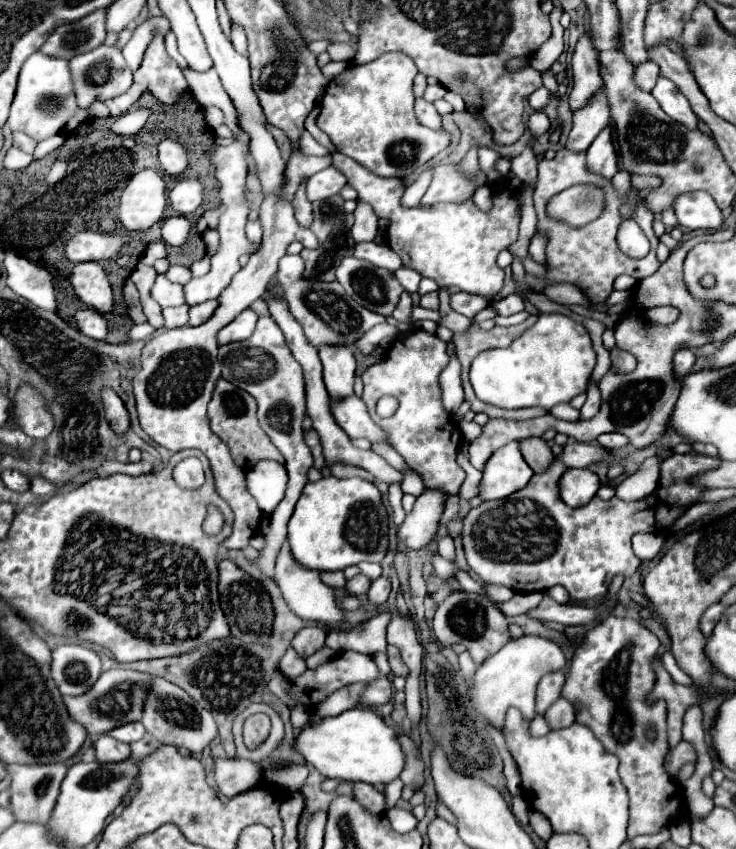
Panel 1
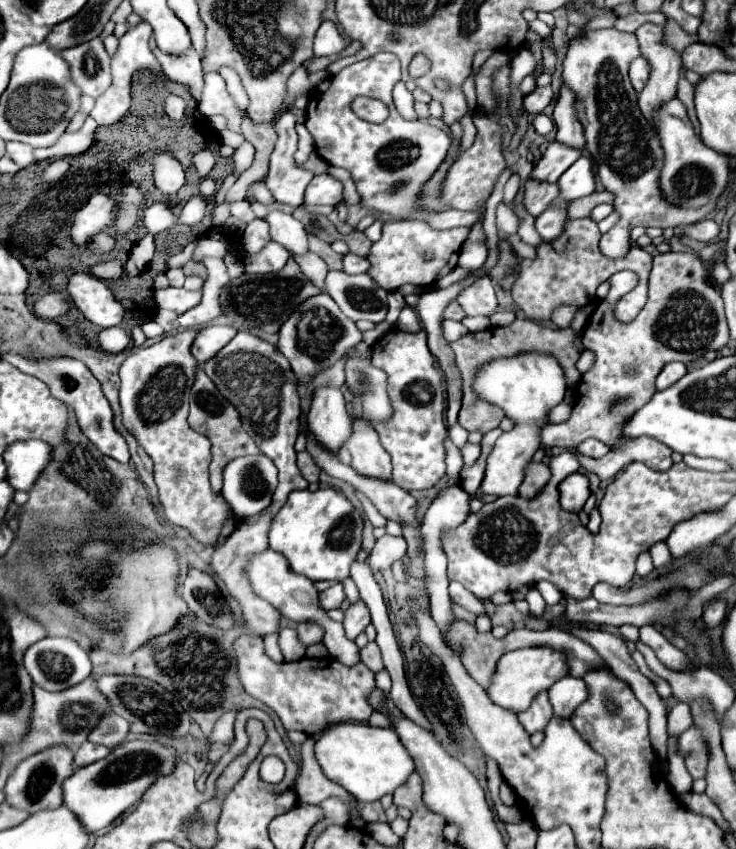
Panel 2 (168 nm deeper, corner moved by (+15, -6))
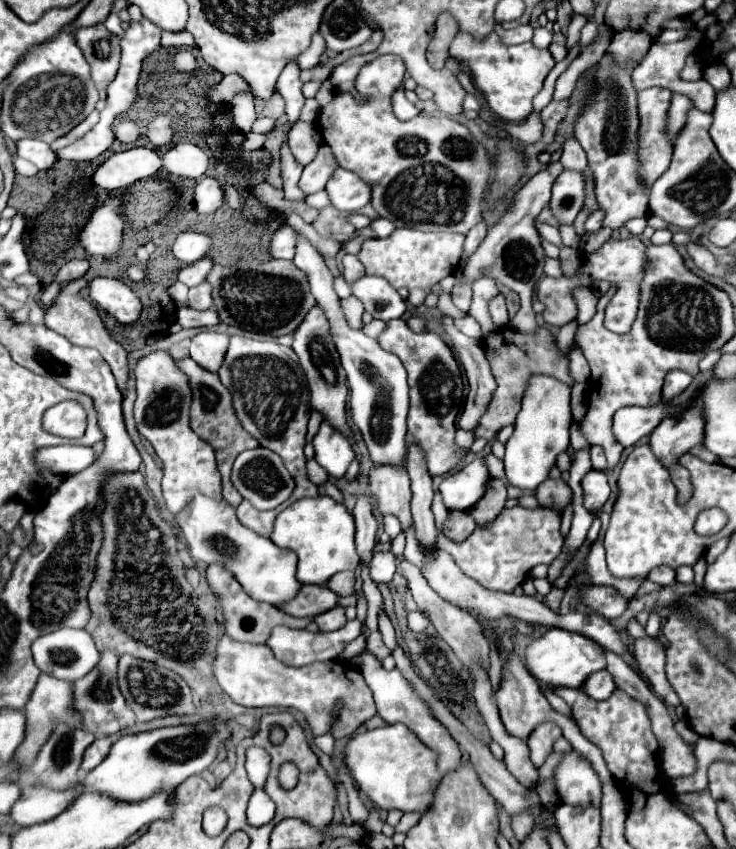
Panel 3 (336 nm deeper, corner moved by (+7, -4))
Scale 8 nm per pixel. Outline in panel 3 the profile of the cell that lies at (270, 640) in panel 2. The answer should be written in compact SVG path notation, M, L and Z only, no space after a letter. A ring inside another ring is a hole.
M355 619L355 621L349 621L345 627L337 629L337 631L329 631L329 633L311 633L307 629L291 629L291 627L275 627L267 639L267 645L269 649L273 651L273 655L283 661L285 665L289 667L303 667L303 665L309 665L309 663L315 663L315 661L327 661L327 659L335 659L349 641L353 641L361 631L361 621Z

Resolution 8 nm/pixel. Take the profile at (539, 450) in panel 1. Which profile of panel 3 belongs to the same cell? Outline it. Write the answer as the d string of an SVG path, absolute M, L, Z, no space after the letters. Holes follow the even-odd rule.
M547 479L537 487L537 499L543 507L563 511L573 501L573 491L563 479Z

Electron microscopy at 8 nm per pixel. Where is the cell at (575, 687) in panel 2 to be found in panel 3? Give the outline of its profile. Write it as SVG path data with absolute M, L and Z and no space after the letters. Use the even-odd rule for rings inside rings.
M603 669L603 671L593 673L593 677L589 677L589 681L585 681L583 689L593 699L609 699L611 693L617 689L617 685L615 685L613 675L607 669Z

